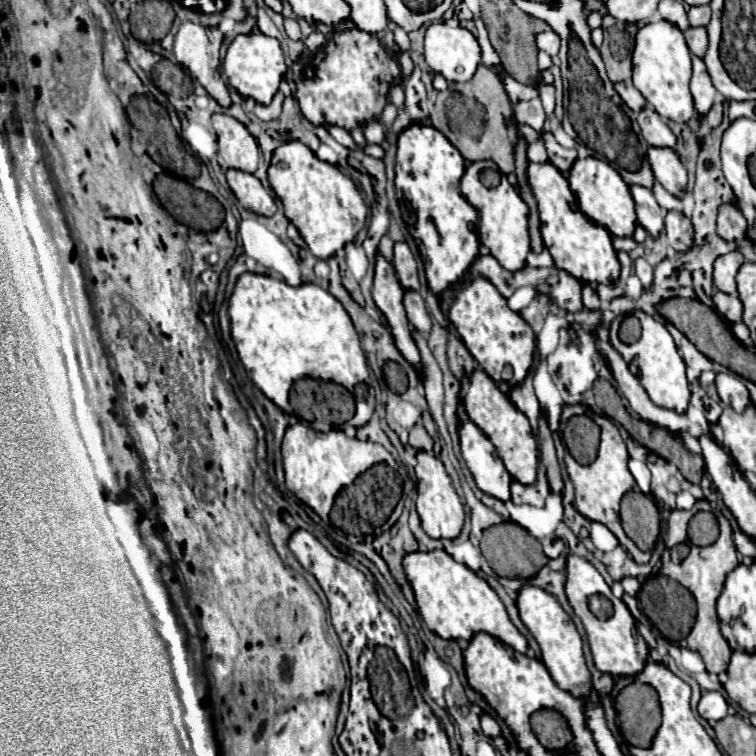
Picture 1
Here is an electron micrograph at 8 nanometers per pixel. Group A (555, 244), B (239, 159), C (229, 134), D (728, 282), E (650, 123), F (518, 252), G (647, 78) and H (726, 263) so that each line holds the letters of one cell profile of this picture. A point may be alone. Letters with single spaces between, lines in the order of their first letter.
A
B C
D H
E
F
G

